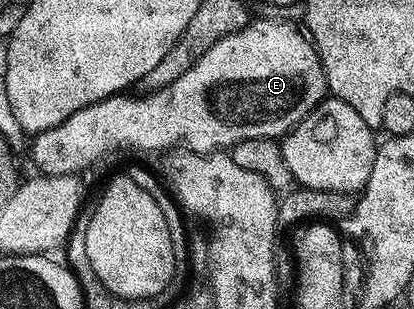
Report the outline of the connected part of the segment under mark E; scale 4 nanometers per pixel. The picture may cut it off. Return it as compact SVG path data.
M252 20L241 31L237 31L233 35L225 35L225 39L213 43L213 47L209 47L209 51L205 51L205 55L201 55L201 59L197 59L197 63L193 63L193 67L189 67L189 71L185 71L185 75L181 75L181 79L177 79L177 83L169 83L169 87L156 89L143 95L147 97L127 97L131 95L107 97L104 101L98 101L73 115L69 115L69 119L65 119L65 123L34 134L32 141L35 142L31 145L31 157L35 160L36 167L39 168L36 170L45 177L69 175L70 173L79 175L84 172L82 169L89 168L94 161L101 160L106 153L111 153L114 149L163 149L162 151L170 151L176 147L182 147L191 149L195 153L214 153L224 147L241 143L245 139L257 139L258 137L282 138L290 133L300 121L306 119L329 93L323 64L314 47L312 38L300 26L299 29L295 25L290 25L287 21Z

